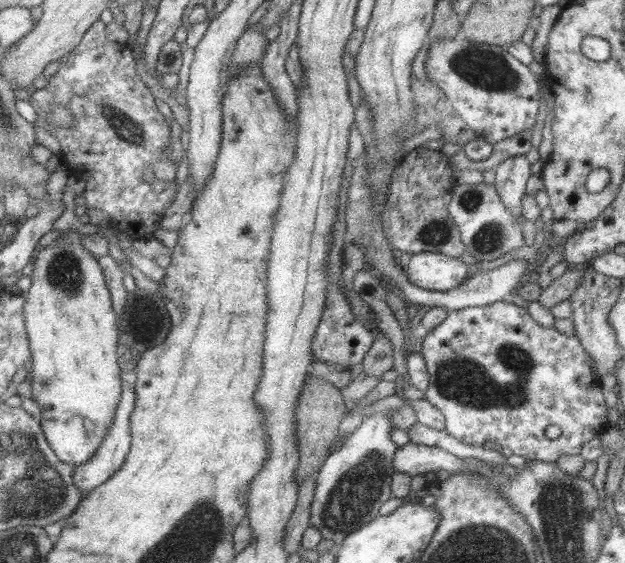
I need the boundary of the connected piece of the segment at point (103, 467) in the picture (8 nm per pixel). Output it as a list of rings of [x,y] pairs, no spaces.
[[[127,383],[124,386],[124,399],[122,400],[118,415],[105,441],[105,444],[99,449],[99,452],[89,462],[77,465],[76,468],[76,483],[80,486],[81,491],[91,494],[96,488],[103,486],[109,482],[128,461],[129,455],[132,452],[133,431],[132,431],[132,412],[136,409],[137,401],[139,401],[139,394],[136,391],[136,383],[131,386]]]

